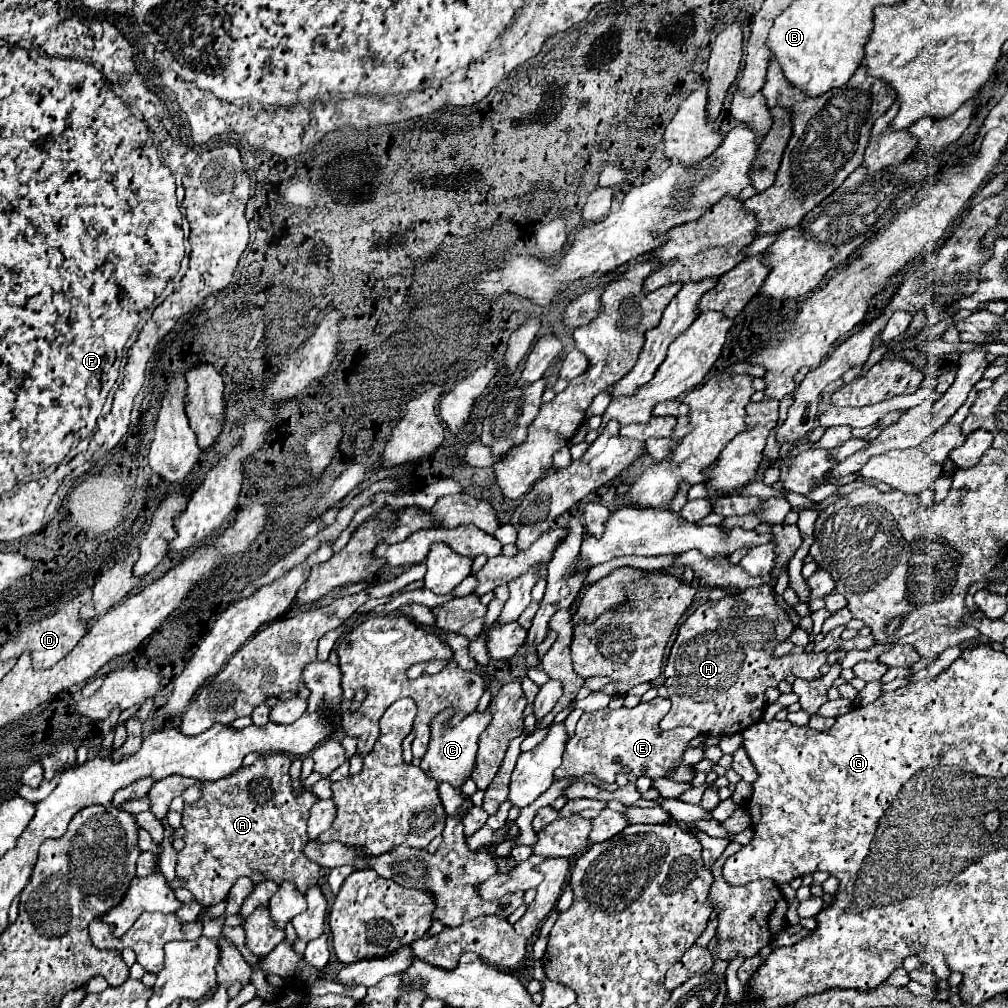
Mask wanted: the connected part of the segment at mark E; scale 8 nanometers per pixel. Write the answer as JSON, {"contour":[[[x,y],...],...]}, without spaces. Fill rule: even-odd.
{"contour":[[[656,696],[650,702],[640,702],[636,708],[620,708],[620,710],[596,710],[590,714],[582,714],[576,724],[576,734],[568,740],[564,750],[562,766],[554,772],[554,778],[566,776],[594,776],[600,782],[614,782],[614,776],[622,770],[622,766],[630,766],[634,776],[650,776],[660,778],[666,776],[668,770],[678,768],[682,762],[682,754],[688,748],[688,742],[696,738],[696,730],[660,730],[658,722],[662,714],[668,712],[670,700]]]}

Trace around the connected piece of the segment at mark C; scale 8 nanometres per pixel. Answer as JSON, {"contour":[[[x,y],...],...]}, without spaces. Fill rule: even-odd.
{"contour":[[[444,710],[432,720],[432,738],[430,738],[430,744],[428,744],[428,752],[422,756],[420,768],[426,772],[426,776],[432,776],[436,782],[448,782],[456,790],[460,790],[464,780],[472,774],[474,756],[476,756],[476,750],[478,750],[478,736],[488,728],[492,716],[490,716],[488,710],[482,712],[482,714],[472,712],[458,726],[446,728],[446,722],[450,720],[450,716],[452,716],[452,710]]]}

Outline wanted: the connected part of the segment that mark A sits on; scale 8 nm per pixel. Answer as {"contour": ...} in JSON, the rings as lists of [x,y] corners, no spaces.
{"contour":[[[264,754],[264,756],[260,756],[252,766],[240,768],[238,772],[234,772],[234,774],[228,776],[228,778],[222,778],[222,780],[216,780],[216,782],[204,782],[204,786],[202,786],[202,798],[200,798],[198,802],[194,802],[194,804],[186,804],[186,806],[184,806],[184,812],[182,812],[182,828],[186,830],[186,834],[184,834],[184,838],[182,838],[182,840],[184,840],[184,848],[182,848],[182,852],[178,852],[176,876],[184,878],[184,888],[188,888],[188,890],[194,894],[194,898],[196,898],[198,904],[210,906],[210,904],[222,902],[222,900],[228,896],[230,888],[236,884],[236,880],[238,880],[240,876],[248,876],[254,884],[264,882],[264,880],[274,880],[276,884],[282,884],[282,882],[290,880],[290,882],[296,884],[296,890],[298,890],[300,894],[306,894],[306,890],[318,882],[318,878],[320,878],[320,866],[314,864],[314,862],[310,862],[310,860],[302,854],[302,846],[310,840],[308,834],[306,834],[308,812],[310,812],[310,808],[312,808],[320,798],[314,796],[312,792],[302,792],[300,796],[292,796],[292,792],[290,792],[292,780],[290,780],[290,774],[288,774],[290,764],[292,764],[292,758],[286,756],[286,754]]]}

